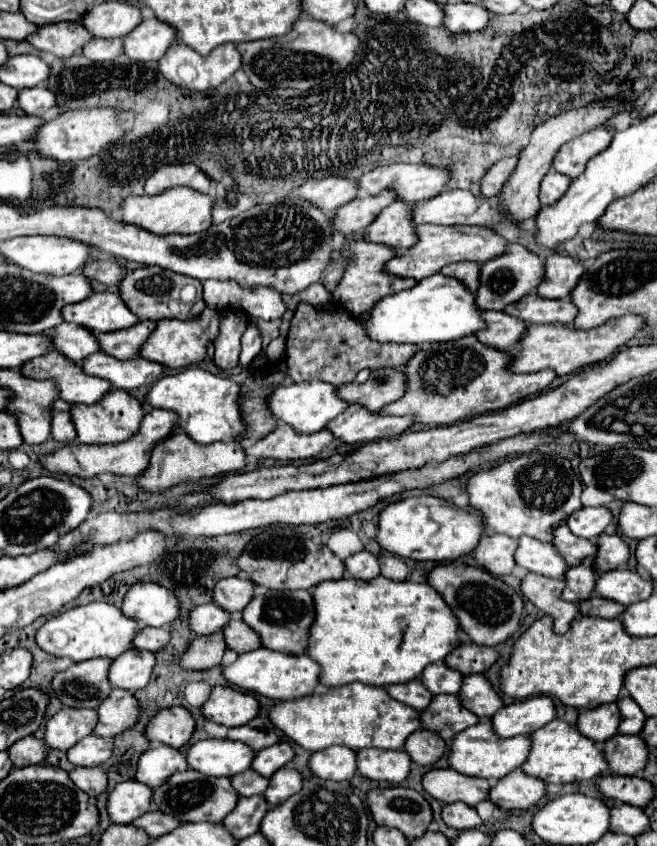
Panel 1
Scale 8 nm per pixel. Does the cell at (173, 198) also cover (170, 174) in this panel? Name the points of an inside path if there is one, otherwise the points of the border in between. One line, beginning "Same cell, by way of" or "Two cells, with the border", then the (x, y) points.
Two cells, with the border (144, 194), (151, 196), (159, 195), (168, 189), (177, 188), (177, 186), (186, 186), (200, 193), (209, 194), (211, 192)

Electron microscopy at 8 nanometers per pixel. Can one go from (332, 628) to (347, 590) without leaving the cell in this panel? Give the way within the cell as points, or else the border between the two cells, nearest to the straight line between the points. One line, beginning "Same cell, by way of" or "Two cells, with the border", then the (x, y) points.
Same cell, by way of (330, 624), (329, 594)

